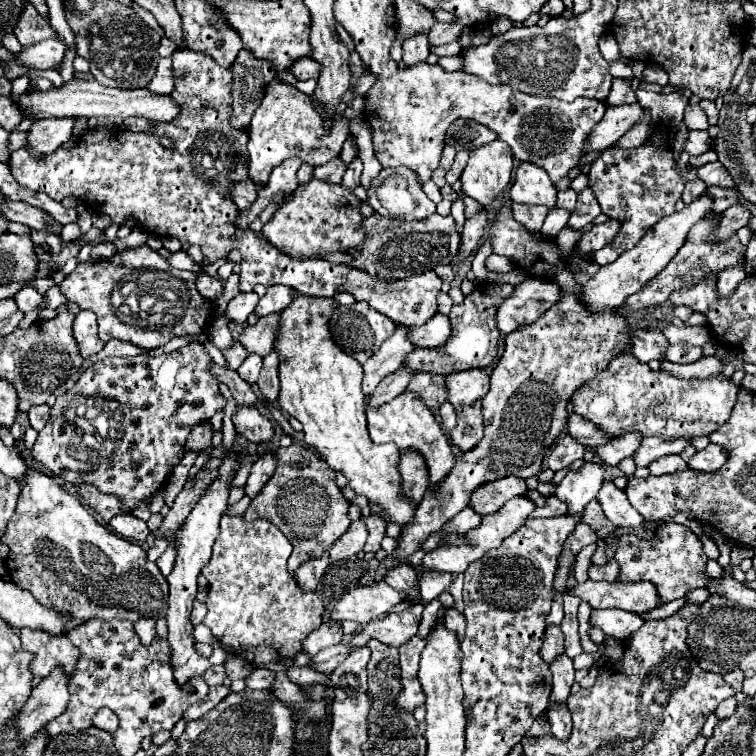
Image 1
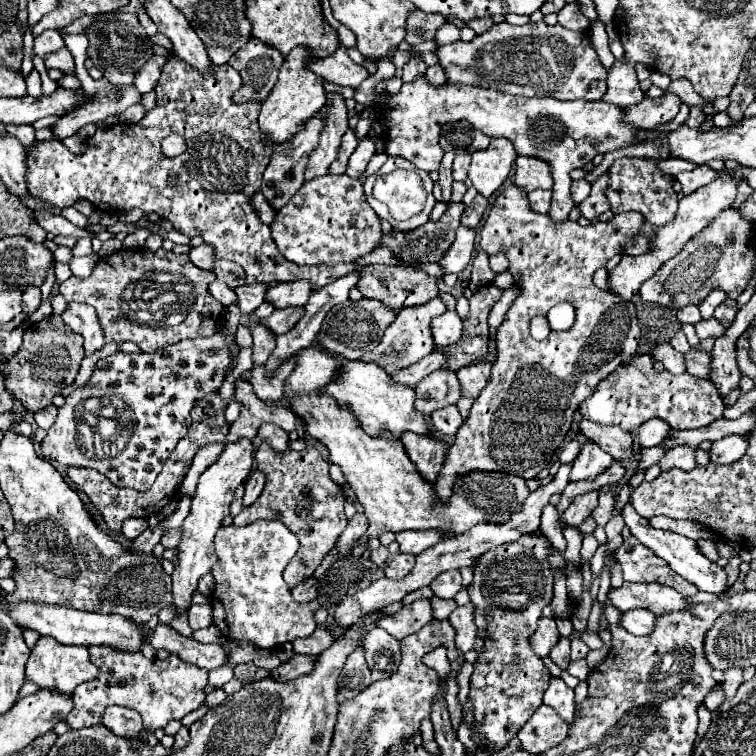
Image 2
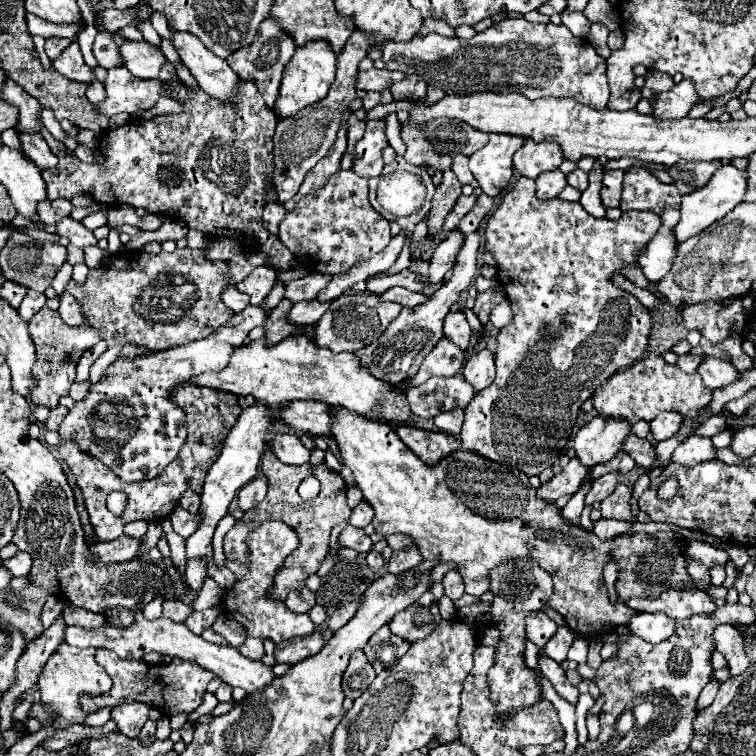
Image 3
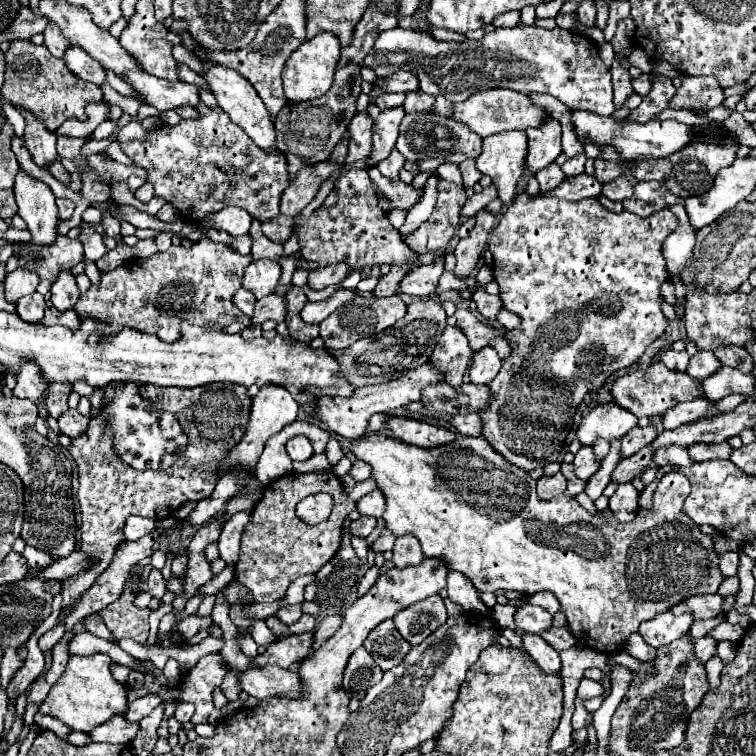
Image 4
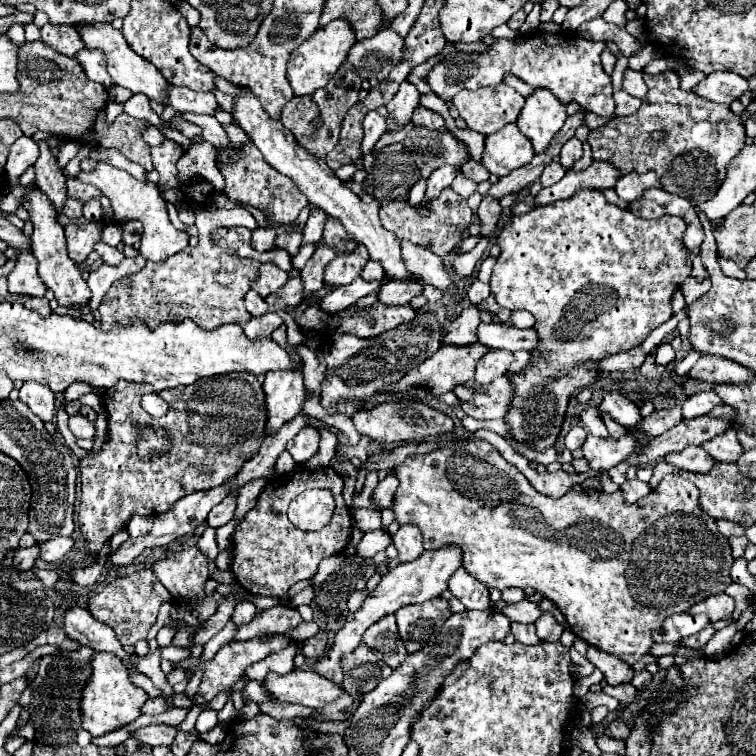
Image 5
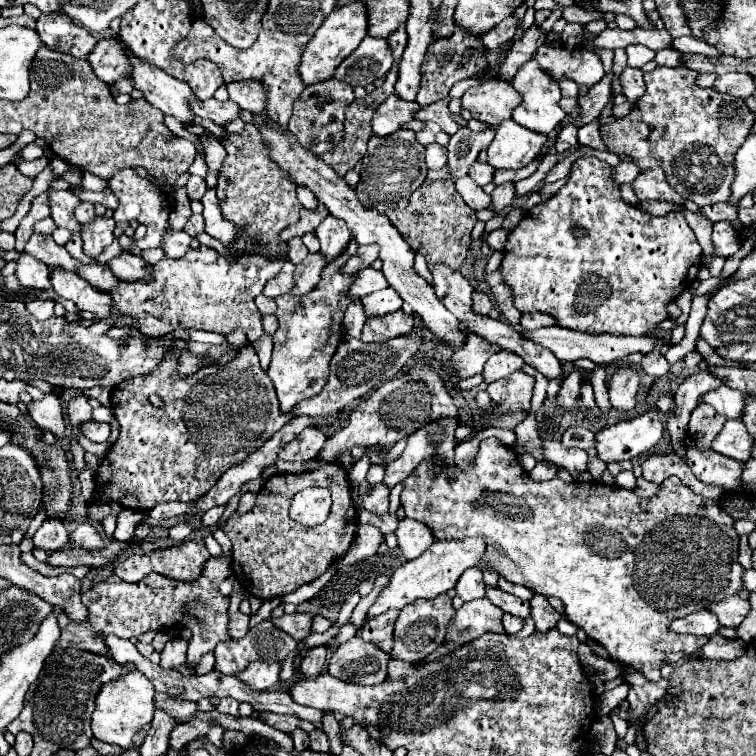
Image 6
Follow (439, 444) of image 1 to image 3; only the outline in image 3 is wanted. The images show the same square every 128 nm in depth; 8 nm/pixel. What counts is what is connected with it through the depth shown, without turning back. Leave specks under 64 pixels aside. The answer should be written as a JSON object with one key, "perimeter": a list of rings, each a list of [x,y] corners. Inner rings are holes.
{"perimeter":[[[304,334],[288,336],[274,346],[268,346],[264,338],[258,338],[250,344],[234,346],[230,362],[224,370],[192,376],[188,384],[226,390],[238,396],[252,394],[256,400],[262,400],[272,408],[288,406],[294,400],[322,400],[332,406],[344,406],[360,416],[368,416],[374,404],[380,402],[382,410],[378,414],[378,420],[398,424],[408,422],[408,418],[412,416],[406,396],[392,390],[386,382],[376,380],[368,368],[360,368],[360,362],[354,354],[334,354],[328,348],[316,346]]]}

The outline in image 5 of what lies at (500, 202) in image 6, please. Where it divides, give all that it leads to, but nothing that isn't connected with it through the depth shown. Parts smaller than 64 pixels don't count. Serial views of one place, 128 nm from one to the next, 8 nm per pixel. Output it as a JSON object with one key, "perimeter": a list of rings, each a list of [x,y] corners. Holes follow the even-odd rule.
{"perimeter":[[[484,196],[480,208],[478,208],[478,218],[482,220],[482,232],[480,236],[490,236],[496,230],[496,224],[502,216],[502,206],[500,206],[500,198],[492,198],[492,196]]]}

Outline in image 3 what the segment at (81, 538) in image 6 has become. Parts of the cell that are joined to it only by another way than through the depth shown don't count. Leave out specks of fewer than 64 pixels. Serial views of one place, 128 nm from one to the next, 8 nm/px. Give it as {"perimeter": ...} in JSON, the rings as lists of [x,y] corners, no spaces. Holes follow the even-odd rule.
{"perimeter":[[[16,552],[14,558],[6,560],[4,566],[14,574],[14,576],[26,576],[30,574],[30,568],[32,568],[32,554],[28,552]]]}

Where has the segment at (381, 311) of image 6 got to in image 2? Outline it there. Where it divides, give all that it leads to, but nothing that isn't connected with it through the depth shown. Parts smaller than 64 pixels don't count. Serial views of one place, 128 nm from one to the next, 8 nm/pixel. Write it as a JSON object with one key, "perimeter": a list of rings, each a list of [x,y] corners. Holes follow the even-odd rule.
{"perimeter":[[[460,226],[456,230],[456,240],[448,248],[448,252],[442,256],[442,260],[438,262],[442,266],[442,272],[444,274],[462,272],[470,264],[472,248],[474,248],[474,230]]]}

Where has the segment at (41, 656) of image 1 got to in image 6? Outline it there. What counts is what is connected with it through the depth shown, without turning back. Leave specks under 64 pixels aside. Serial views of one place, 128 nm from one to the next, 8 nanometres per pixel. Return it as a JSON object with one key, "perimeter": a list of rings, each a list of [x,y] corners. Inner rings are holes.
{"perimeter":[[[134,670],[128,672],[126,676],[120,676],[116,682],[108,682],[102,686],[100,694],[96,696],[96,710],[92,714],[92,732],[98,740],[116,744],[120,748],[134,748],[138,750],[140,746],[134,744],[134,736],[152,722],[152,712],[154,712],[154,694],[156,688],[148,682],[148,678]]]}

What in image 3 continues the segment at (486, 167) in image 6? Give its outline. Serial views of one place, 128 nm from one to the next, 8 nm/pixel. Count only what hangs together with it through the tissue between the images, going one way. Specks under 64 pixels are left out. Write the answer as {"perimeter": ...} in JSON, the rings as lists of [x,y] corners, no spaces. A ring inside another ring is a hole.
{"perimeter":[[[456,156],[454,158],[454,164],[452,164],[452,170],[456,174],[456,178],[462,182],[462,184],[472,184],[474,176],[468,168],[468,156]]]}

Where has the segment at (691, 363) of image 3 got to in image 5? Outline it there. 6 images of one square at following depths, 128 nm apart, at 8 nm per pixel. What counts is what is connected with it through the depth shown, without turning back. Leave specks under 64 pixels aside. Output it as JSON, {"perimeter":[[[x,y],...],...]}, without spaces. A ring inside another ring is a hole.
{"perimeter":[[[702,356],[692,366],[690,376],[710,384],[748,384],[752,380],[752,370],[734,360],[724,360],[722,356]]]}

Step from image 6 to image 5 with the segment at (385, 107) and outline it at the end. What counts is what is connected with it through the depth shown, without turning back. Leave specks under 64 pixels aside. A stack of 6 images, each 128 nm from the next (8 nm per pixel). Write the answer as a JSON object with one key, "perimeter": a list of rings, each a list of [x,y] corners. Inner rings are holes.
{"perimeter":[[[376,110],[368,112],[364,118],[364,140],[362,140],[362,154],[374,148],[374,144],[380,140],[380,136],[386,132],[386,118],[382,118]]]}

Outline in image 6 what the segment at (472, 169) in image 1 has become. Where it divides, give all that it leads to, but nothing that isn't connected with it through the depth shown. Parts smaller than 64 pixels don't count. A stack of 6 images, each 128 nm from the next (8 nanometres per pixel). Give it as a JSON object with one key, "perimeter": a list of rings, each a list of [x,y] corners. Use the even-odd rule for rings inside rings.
{"perimeter":[[[502,120],[492,144],[488,146],[488,164],[492,168],[518,170],[530,164],[542,152],[546,142],[546,134],[530,132],[514,120]]]}

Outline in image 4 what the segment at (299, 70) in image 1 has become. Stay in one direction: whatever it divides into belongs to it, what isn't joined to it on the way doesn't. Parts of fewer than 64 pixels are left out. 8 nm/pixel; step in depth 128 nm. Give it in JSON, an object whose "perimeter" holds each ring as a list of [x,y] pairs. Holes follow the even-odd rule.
{"perimeter":[[[396,72],[392,76],[388,76],[388,92],[412,92],[418,88],[418,78],[414,72]]]}

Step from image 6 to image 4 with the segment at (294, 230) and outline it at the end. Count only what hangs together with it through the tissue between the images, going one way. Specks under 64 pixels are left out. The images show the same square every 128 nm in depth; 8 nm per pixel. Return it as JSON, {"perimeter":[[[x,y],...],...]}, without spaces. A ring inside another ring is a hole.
{"perimeter":[[[250,234],[238,236],[230,246],[232,246],[234,250],[238,250],[240,254],[250,254],[250,250],[252,250],[252,237]]]}

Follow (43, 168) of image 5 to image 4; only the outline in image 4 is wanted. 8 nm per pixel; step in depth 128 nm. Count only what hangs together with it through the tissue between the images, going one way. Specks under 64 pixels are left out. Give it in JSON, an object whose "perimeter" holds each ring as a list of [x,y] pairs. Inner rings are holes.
{"perimeter":[[[26,116],[24,144],[26,144],[28,152],[32,154],[34,162],[40,168],[48,170],[48,166],[56,158],[56,134],[48,132],[40,122],[34,122],[32,116]]]}

